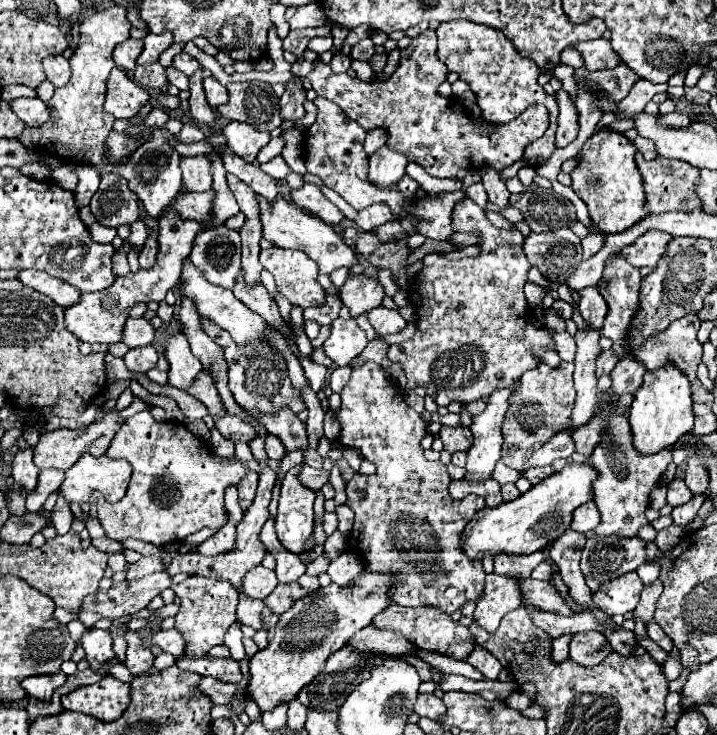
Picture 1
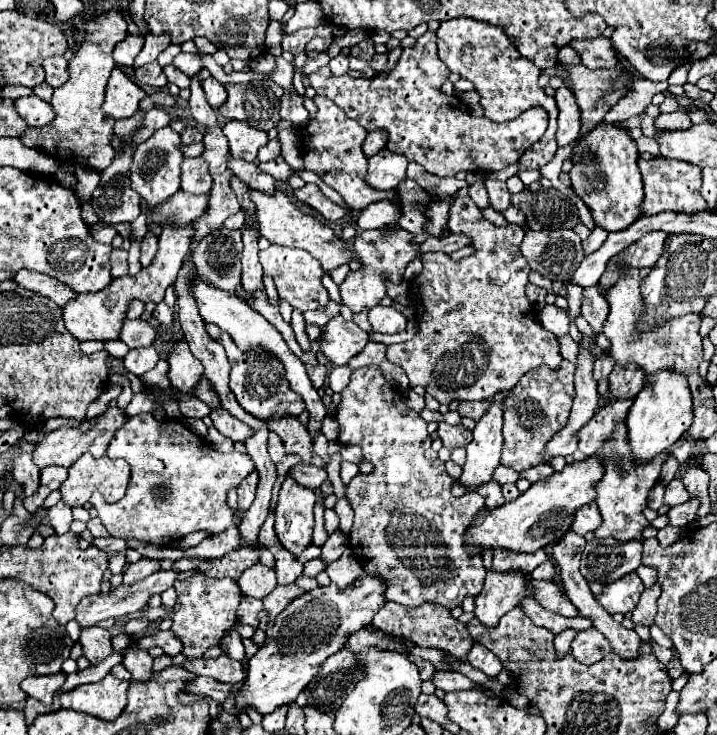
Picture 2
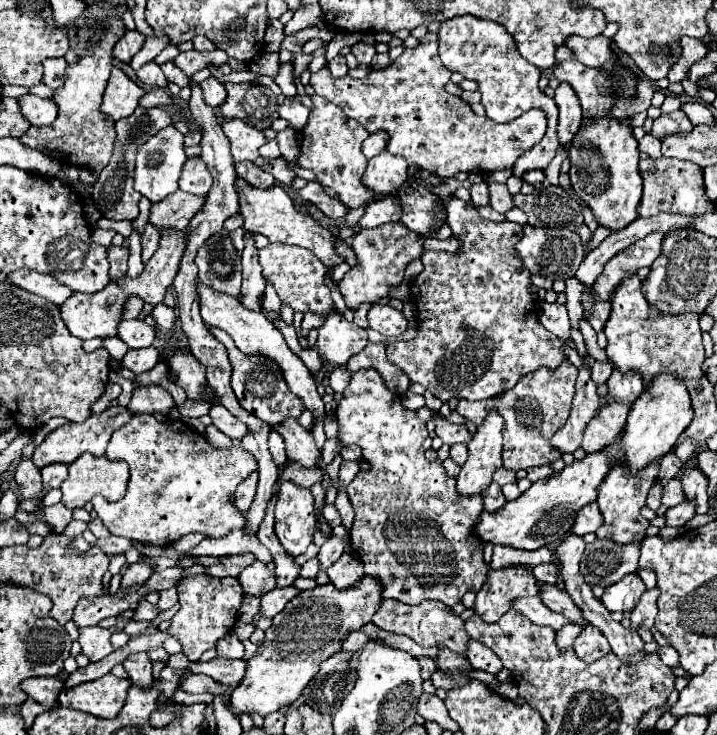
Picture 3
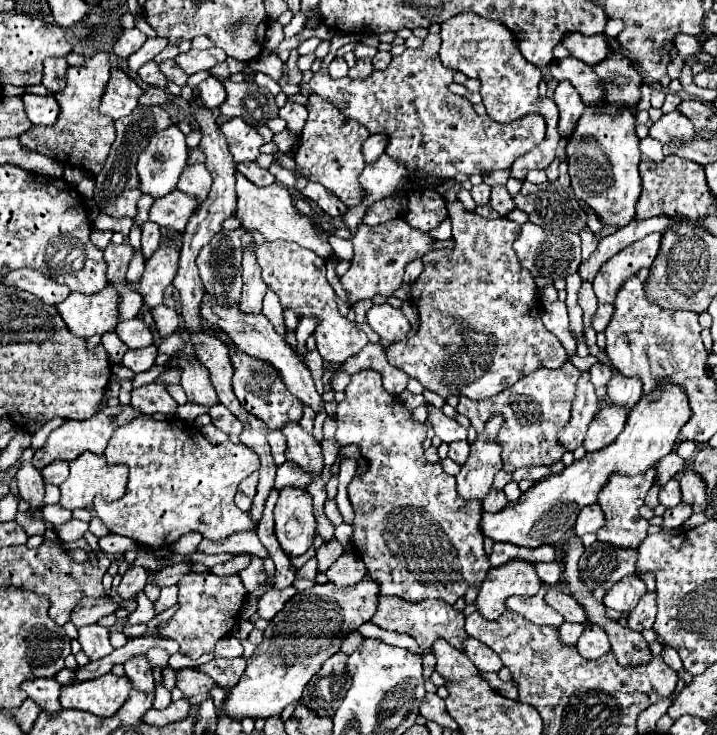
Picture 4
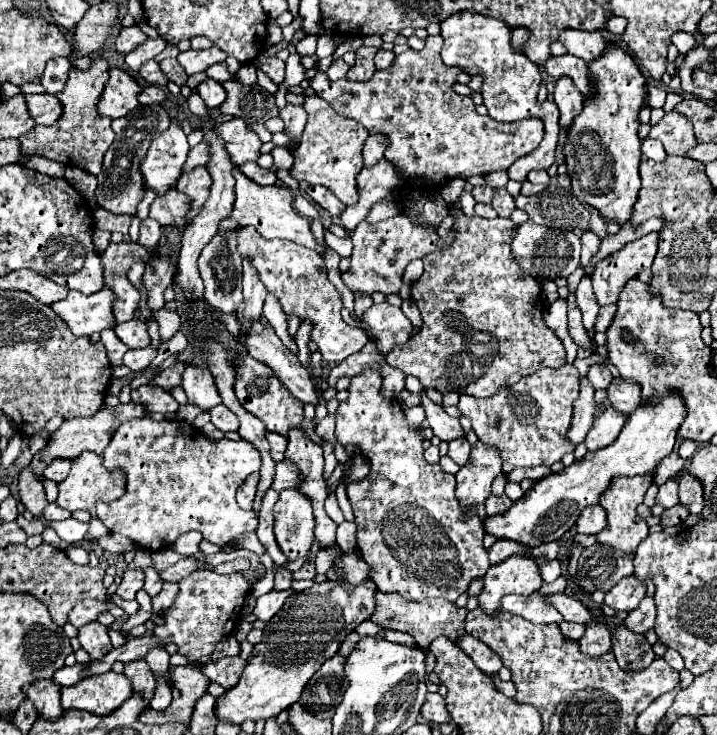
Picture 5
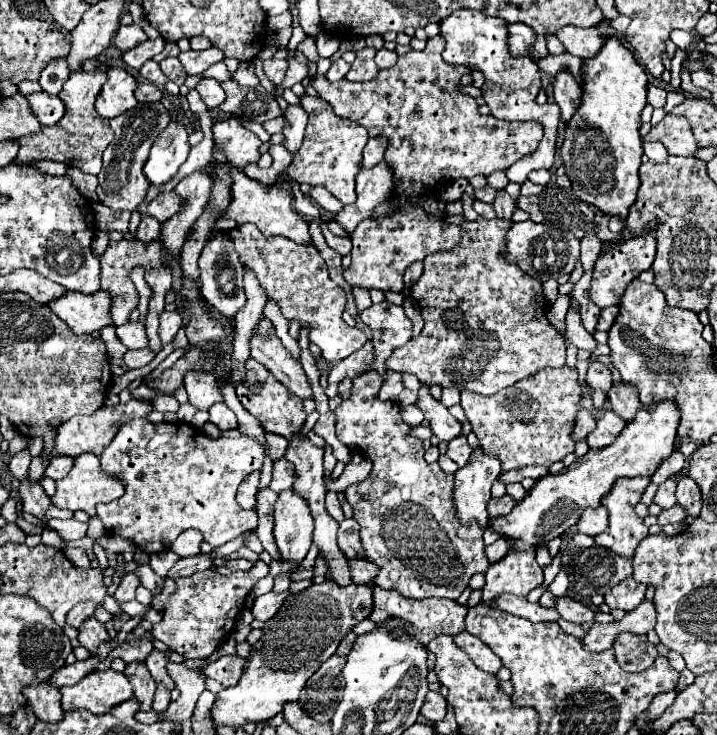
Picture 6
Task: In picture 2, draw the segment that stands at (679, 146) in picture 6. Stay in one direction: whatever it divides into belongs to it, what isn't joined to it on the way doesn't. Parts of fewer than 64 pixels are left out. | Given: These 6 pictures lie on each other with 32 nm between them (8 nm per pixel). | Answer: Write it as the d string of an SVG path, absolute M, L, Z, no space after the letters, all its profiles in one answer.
M676 110L676 112L670 112L670 114L660 114L654 120L654 128L656 128L656 132L676 132L676 130L692 128L692 122L688 120L686 112Z

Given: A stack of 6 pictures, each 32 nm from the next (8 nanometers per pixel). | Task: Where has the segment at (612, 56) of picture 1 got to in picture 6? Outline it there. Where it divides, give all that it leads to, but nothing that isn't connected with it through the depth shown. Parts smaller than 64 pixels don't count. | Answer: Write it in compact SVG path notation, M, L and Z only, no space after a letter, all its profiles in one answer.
M604 20L600 26L592 28L580 28L580 26L562 26L558 28L556 36L564 44L566 52L578 58L594 56L604 42L604 30L608 30L608 20Z

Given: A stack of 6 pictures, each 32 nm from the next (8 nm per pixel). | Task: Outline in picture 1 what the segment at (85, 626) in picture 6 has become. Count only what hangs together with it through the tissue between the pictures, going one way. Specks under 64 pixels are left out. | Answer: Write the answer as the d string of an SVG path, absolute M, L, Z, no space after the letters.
M88 628L82 634L82 648L86 652L86 660L90 662L92 670L96 670L100 664L108 662L114 652L112 652L112 634L108 630L100 628Z

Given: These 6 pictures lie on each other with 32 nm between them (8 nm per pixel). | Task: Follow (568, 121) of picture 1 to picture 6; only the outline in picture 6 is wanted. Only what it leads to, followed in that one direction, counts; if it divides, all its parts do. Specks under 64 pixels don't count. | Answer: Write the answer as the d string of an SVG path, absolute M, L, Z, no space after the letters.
M564 68L554 76L552 88L554 88L552 96L562 110L562 120L572 118L572 114L576 112L576 108L580 104L580 86L578 86L576 78Z

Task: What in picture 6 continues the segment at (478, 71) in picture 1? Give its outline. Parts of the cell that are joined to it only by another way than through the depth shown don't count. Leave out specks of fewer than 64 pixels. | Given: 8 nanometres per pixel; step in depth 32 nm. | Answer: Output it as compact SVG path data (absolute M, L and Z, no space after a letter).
M460 8L452 12L448 18L440 22L440 34L446 40L446 50L442 52L442 58L450 64L466 64L470 68L478 68L486 76L484 100L492 110L492 116L500 120L536 120L543 128L543 138L538 148L528 156L514 162L506 176L510 182L522 184L530 172L540 168L552 168L554 164L554 150L556 150L556 132L560 122L560 108L556 104L536 104L536 94L540 90L540 72L534 60L516 60L516 56L508 56L506 48L506 22L496 16L486 16L478 10Z

